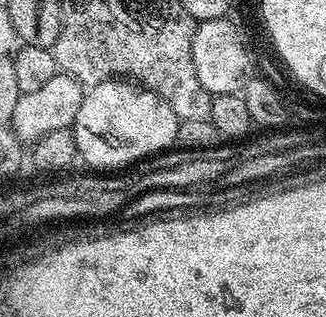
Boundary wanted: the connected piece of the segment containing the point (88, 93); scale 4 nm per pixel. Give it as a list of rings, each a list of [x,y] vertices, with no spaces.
[[[111,80],[89,87],[83,93],[80,112],[76,112],[73,124],[74,139],[78,149],[78,158],[88,165],[95,166],[98,172],[114,172],[117,166],[126,166],[129,162],[138,162],[149,154],[161,155],[167,151],[177,137],[177,130],[173,128],[175,113],[159,94],[147,90],[145,86],[135,84],[130,80]]]

